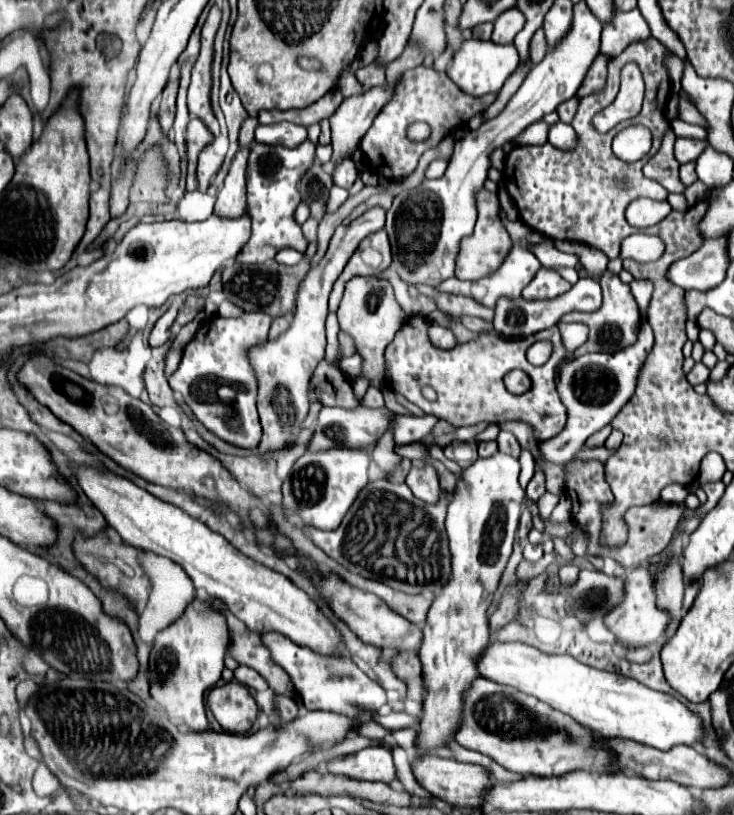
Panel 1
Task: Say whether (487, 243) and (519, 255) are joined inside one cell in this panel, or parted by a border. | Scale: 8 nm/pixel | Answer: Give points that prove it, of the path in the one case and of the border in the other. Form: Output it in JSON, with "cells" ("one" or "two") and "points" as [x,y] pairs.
{"cells":"two","points":[[455,276],[463,280],[464,283],[479,282],[484,277],[489,277],[504,264],[510,249],[513,247],[513,243]]}

